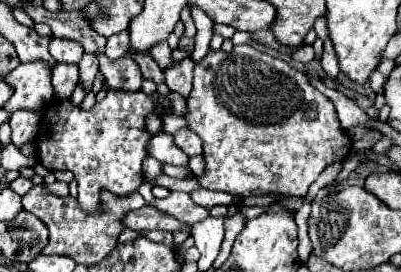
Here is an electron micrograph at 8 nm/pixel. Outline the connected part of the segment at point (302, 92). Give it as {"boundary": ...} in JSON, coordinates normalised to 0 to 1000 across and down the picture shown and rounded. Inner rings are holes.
{"boundary":[[[591,165],[576,195],[521,180],[521,195],[486,232],[481,335],[466,357],[466,393],[466,460],[506,518],[511,636],[496,651],[496,673],[511,695],[541,695],[576,717],[596,710],[611,724],[661,710],[761,724],[771,680],[815,607],[860,592],[875,563],[875,504],[845,460],[825,364],[796,342],[761,268],[626,165]]]}

